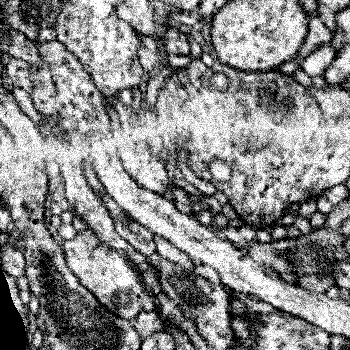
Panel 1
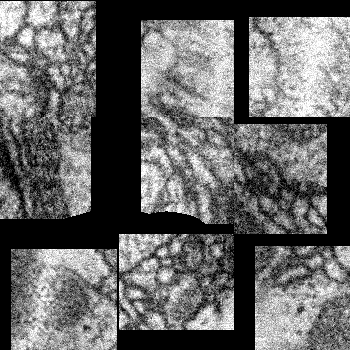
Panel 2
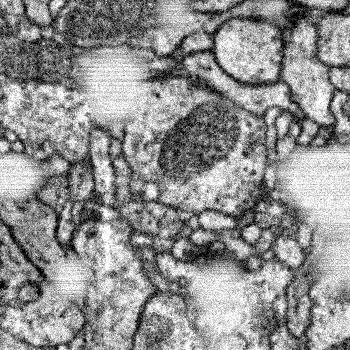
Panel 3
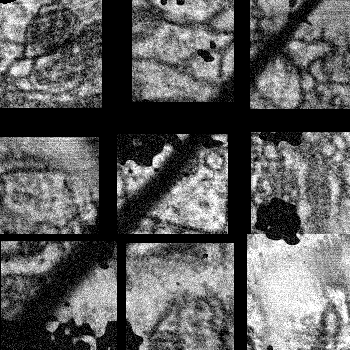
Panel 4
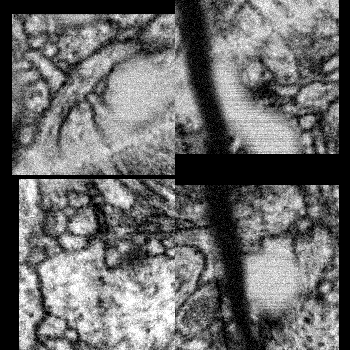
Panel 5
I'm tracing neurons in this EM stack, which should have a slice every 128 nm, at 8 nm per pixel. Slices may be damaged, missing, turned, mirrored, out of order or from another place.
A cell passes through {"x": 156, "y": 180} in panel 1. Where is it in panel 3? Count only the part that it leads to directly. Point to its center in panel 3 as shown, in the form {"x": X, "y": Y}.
{"x": 136, "y": 11}

